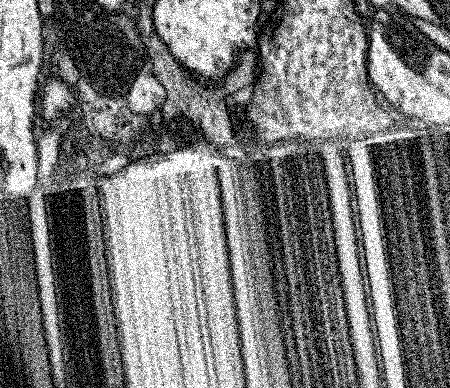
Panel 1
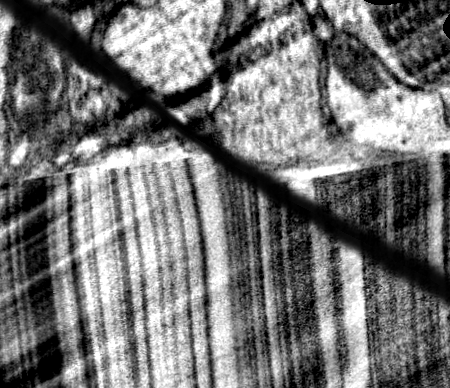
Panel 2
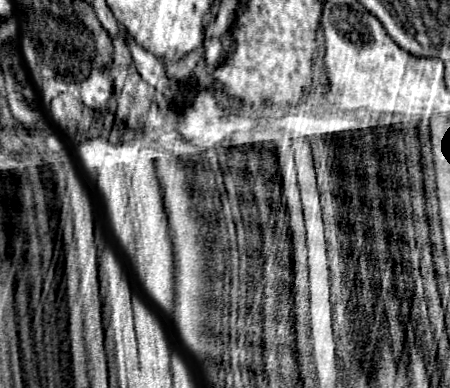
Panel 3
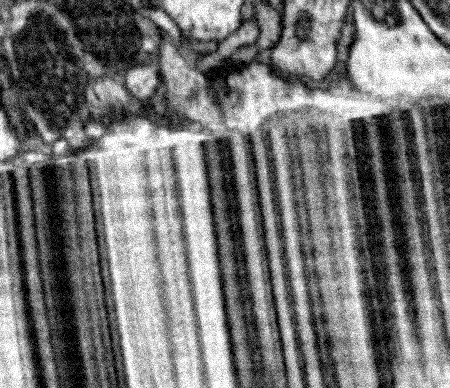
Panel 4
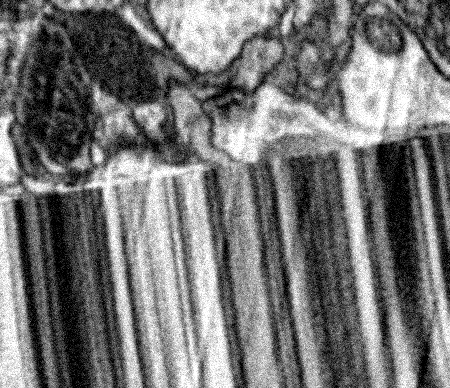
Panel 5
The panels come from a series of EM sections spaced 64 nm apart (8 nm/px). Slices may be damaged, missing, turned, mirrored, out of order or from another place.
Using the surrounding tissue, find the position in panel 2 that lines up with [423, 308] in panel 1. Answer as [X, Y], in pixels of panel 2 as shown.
[401, 289]

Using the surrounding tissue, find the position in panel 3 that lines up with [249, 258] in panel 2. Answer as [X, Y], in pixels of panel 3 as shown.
[230, 257]

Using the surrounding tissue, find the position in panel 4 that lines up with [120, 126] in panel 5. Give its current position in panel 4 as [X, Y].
[115, 97]

